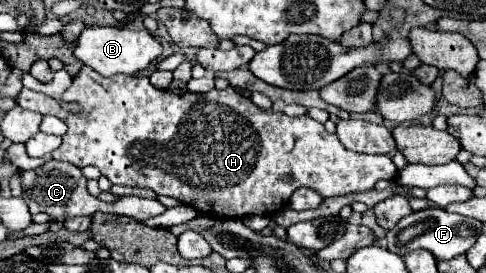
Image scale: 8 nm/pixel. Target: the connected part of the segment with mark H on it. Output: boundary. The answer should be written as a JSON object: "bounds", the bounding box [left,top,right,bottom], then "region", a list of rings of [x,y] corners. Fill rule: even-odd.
{"bounds":[16,65,398,219],"region":[[[84,65],[78,71],[78,75],[72,79],[72,85],[66,89],[66,93],[62,95],[60,101],[56,101],[56,99],[52,99],[52,97],[48,97],[44,93],[36,93],[36,91],[28,91],[28,89],[22,89],[18,93],[18,97],[16,97],[16,101],[24,109],[38,111],[42,115],[54,115],[54,117],[62,119],[68,125],[68,131],[62,135],[62,145],[52,153],[54,159],[68,161],[68,163],[78,165],[78,167],[94,165],[114,185],[130,185],[130,187],[146,187],[146,189],[152,189],[156,195],[174,197],[180,203],[194,207],[198,213],[208,215],[208,217],[214,217],[214,219],[242,219],[246,215],[274,215],[274,211],[280,211],[280,209],[284,209],[288,205],[290,195],[298,187],[316,189],[318,193],[322,193],[322,197],[336,197],[336,195],[346,195],[346,193],[370,191],[378,179],[392,181],[398,175],[398,169],[396,169],[396,165],[392,163],[392,159],[388,155],[362,155],[362,153],[348,151],[338,141],[336,135],[326,133],[326,129],[324,129],[322,123],[318,123],[318,121],[314,121],[314,119],[310,119],[306,115],[302,115],[302,117],[288,117],[288,115],[276,113],[272,109],[262,109],[262,107],[254,105],[248,97],[244,97],[242,93],[238,93],[234,87],[228,87],[228,89],[222,89],[222,91],[212,89],[212,91],[202,93],[202,95],[200,93],[190,93],[190,91],[174,93],[170,89],[158,89],[158,87],[154,87],[146,75],[132,75],[132,77],[128,77],[128,75],[114,75],[114,77],[102,77],[100,73],[96,73],[94,69],[90,69],[90,67]],[[66,101],[78,101],[78,103],[82,103],[88,113],[82,115],[82,117],[76,117],[76,115],[68,113],[66,109],[62,109],[62,103],[66,103]]]}

